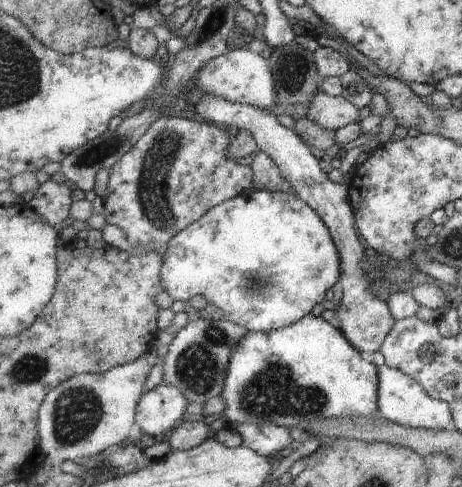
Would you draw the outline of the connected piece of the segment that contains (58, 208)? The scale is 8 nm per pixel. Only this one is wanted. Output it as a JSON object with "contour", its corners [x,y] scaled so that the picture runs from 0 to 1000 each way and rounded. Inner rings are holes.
{"contour":[[[102,370],[74,394],[74,405],[61,421],[80,431],[110,462],[132,462],[152,444],[154,388],[156,380],[147,374]]]}

